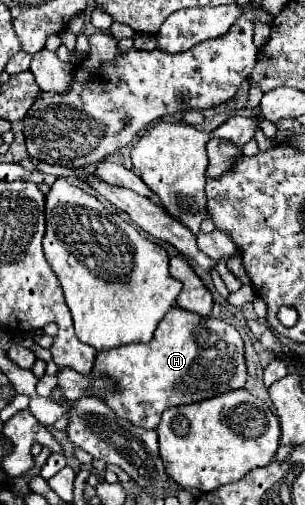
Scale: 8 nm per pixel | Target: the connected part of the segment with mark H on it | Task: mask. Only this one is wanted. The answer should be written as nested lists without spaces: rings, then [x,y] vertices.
[[[173,307],[157,325],[155,337],[149,343],[135,343],[99,353],[93,371],[87,377],[79,377],[73,369],[61,367],[57,373],[57,385],[65,397],[63,407],[69,411],[71,401],[87,395],[85,387],[93,377],[109,375],[117,379],[119,391],[105,395],[103,401],[123,419],[143,429],[155,429],[161,421],[161,413],[169,407],[211,399],[221,393],[243,389],[247,381],[245,345],[239,331],[213,317],[199,317]]]

